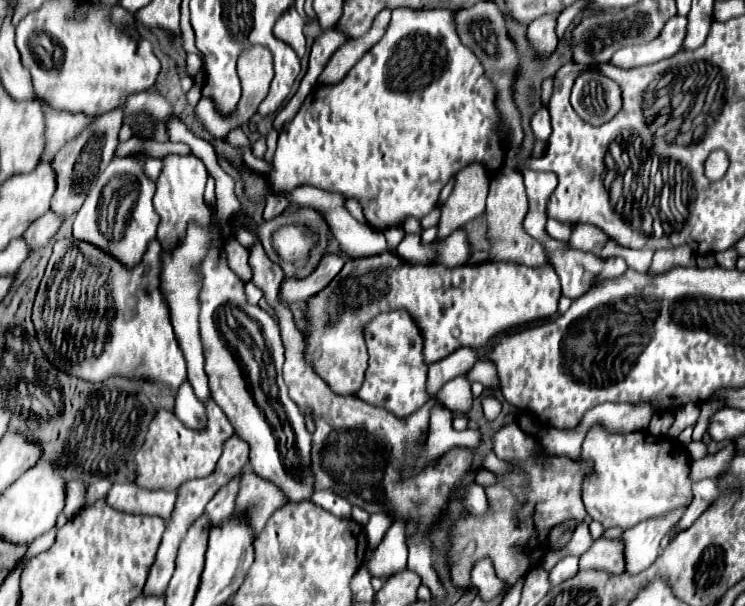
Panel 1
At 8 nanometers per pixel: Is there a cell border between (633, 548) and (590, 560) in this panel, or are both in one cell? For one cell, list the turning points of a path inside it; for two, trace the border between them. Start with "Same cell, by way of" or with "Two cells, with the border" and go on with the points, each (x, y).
Two cells, with the border (619, 538), (623, 544), (625, 573)

